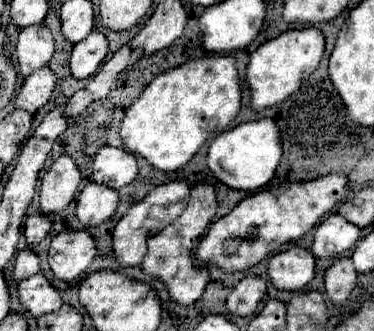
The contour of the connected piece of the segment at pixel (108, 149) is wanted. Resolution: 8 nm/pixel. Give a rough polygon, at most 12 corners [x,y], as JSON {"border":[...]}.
{"border":[[103,146],[93,160],[93,182],[115,190],[137,176],[131,152]]}

